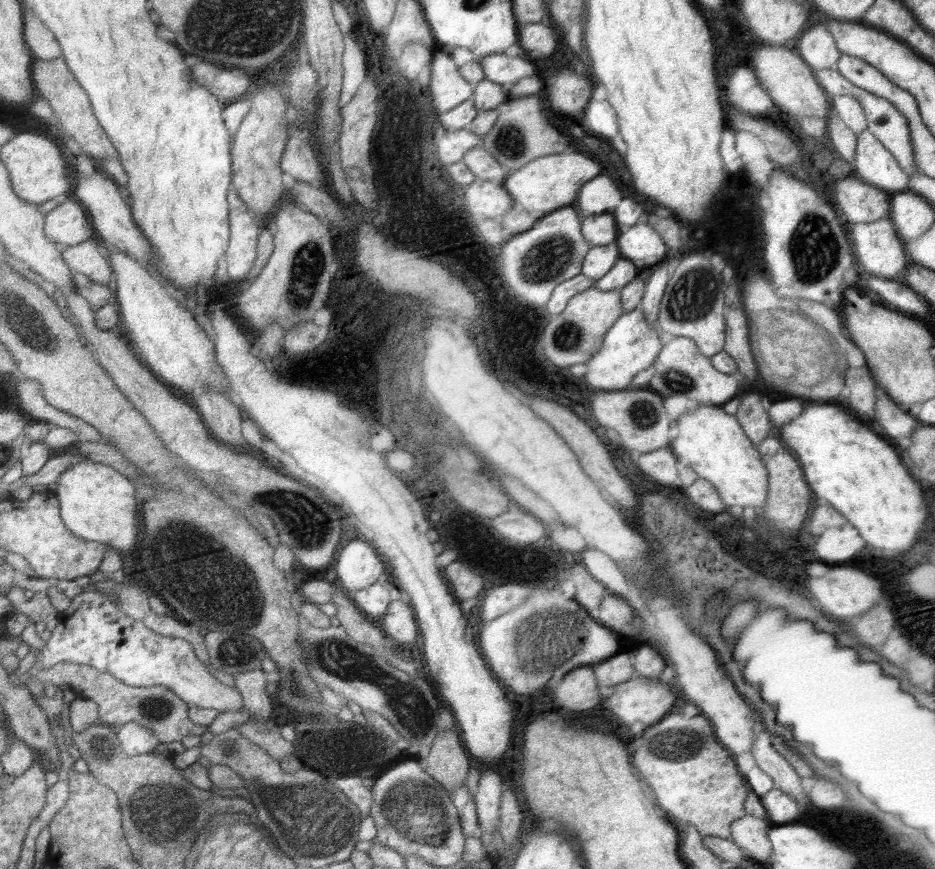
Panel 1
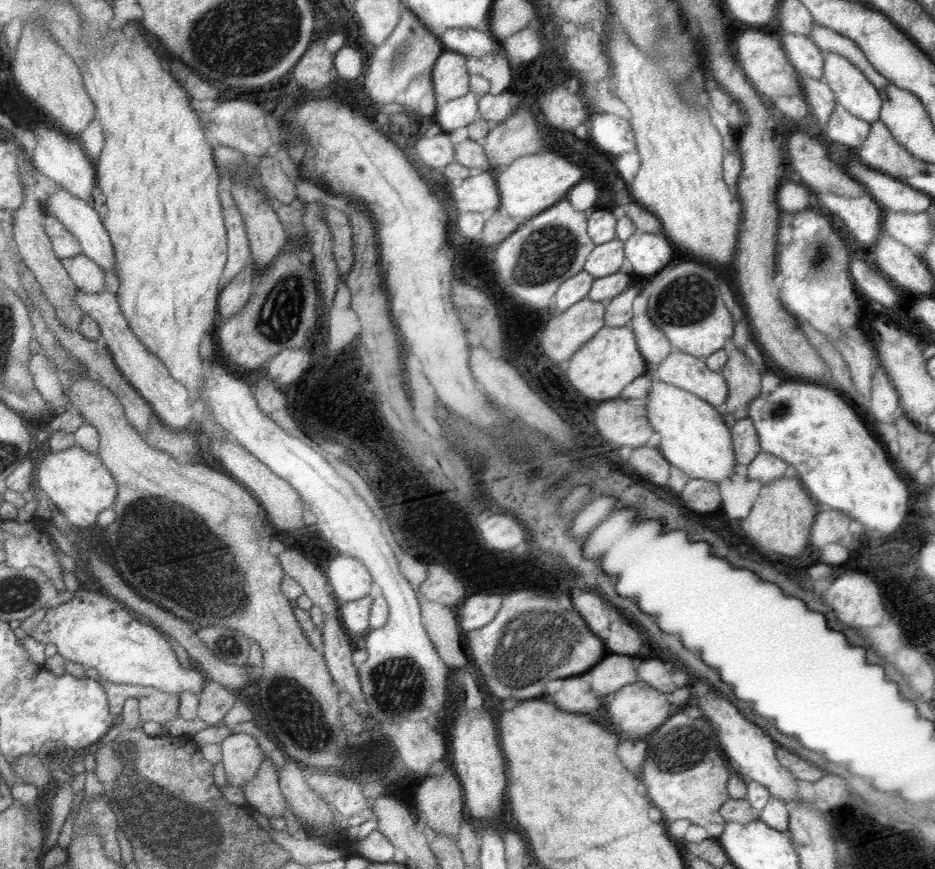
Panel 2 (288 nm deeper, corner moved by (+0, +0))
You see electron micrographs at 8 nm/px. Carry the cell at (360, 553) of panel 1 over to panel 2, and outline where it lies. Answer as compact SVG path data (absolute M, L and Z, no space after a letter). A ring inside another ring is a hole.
M339 554L327 564L323 574L327 576L329 586L339 604L365 598L373 584L373 578L367 572L367 568L353 556L345 558Z

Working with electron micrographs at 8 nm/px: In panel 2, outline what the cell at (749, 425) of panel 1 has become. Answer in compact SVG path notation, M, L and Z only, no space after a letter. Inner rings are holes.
M743 418L743 420L737 420L733 424L733 428L729 430L729 436L731 436L731 446L733 446L733 458L735 458L735 464L745 464L749 466L749 462L753 462L753 458L761 452L759 448L759 440L757 440L757 434L753 430L753 422L751 418Z

